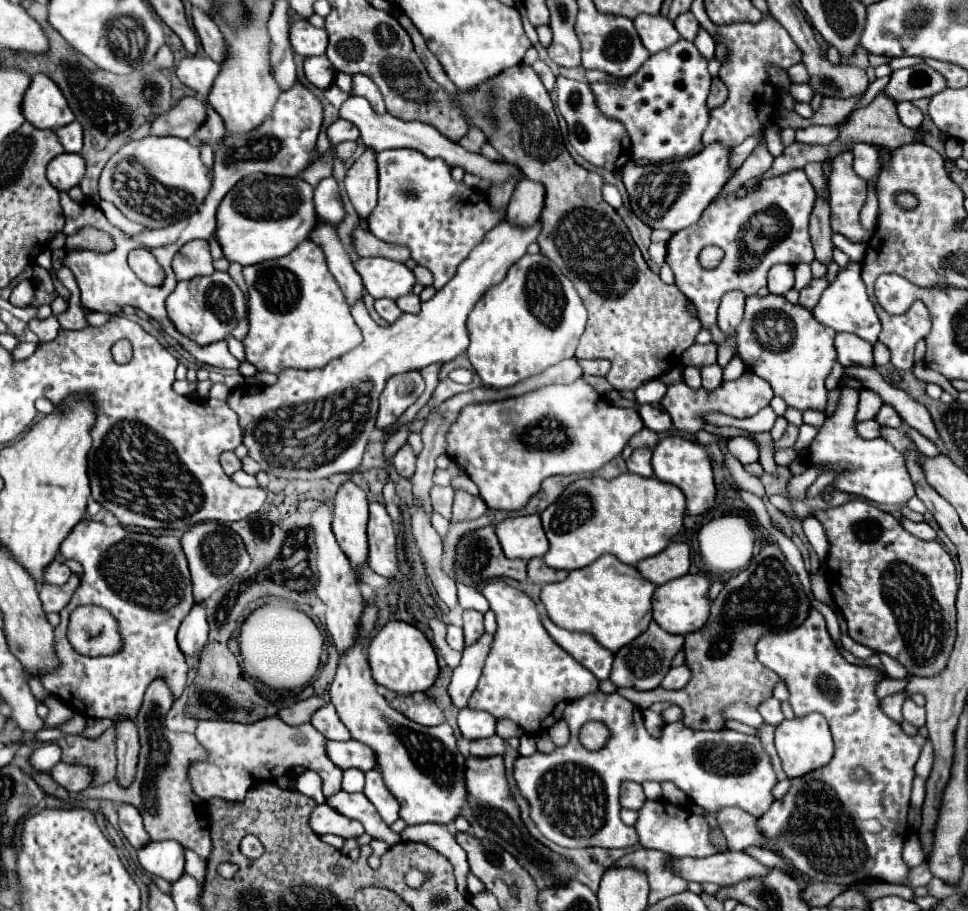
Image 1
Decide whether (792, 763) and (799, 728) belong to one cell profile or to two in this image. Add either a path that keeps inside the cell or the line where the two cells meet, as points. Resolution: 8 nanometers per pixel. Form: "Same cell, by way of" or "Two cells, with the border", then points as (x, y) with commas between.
Same cell, by way of (790, 745)

